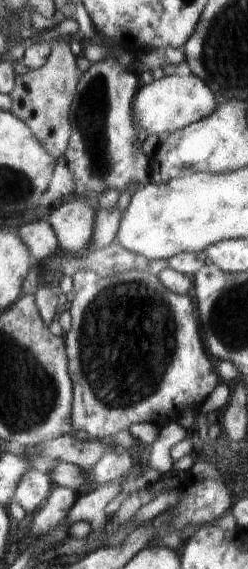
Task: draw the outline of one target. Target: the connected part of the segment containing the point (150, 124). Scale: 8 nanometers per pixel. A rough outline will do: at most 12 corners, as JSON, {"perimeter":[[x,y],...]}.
{"perimeter":[[194,73],[164,75],[135,94],[148,134],[182,130],[219,98]]}

